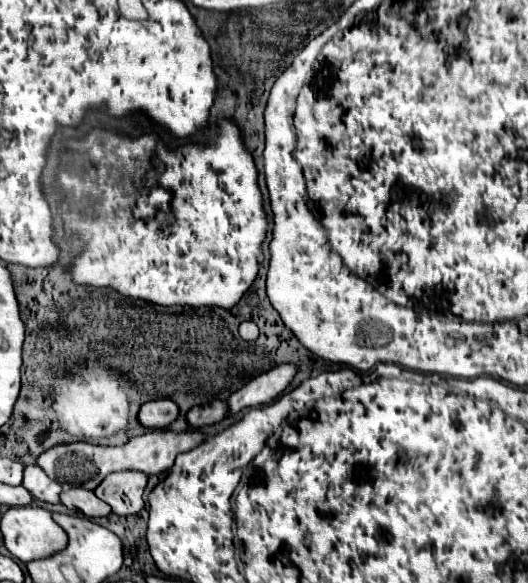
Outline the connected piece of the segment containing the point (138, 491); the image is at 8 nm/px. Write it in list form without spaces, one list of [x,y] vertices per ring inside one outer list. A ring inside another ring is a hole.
[[[124,470],[108,474],[102,484],[94,490],[96,496],[112,506],[114,514],[128,516],[138,514],[144,508],[144,488],[146,488],[148,476],[138,470]]]

